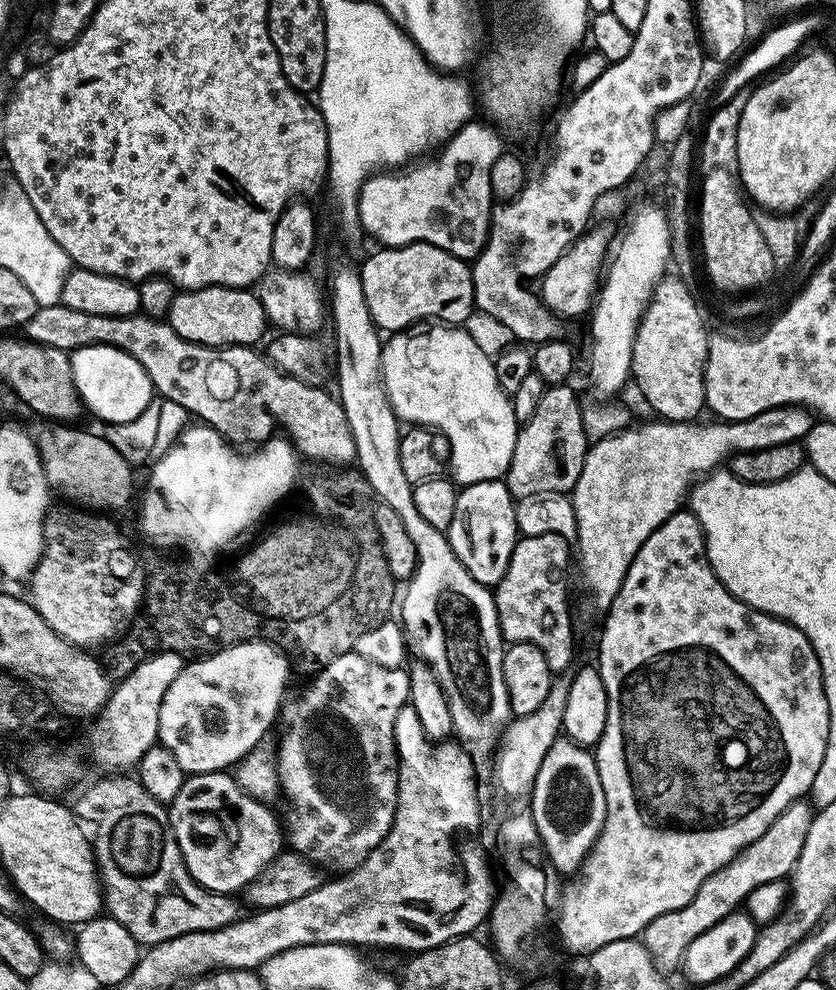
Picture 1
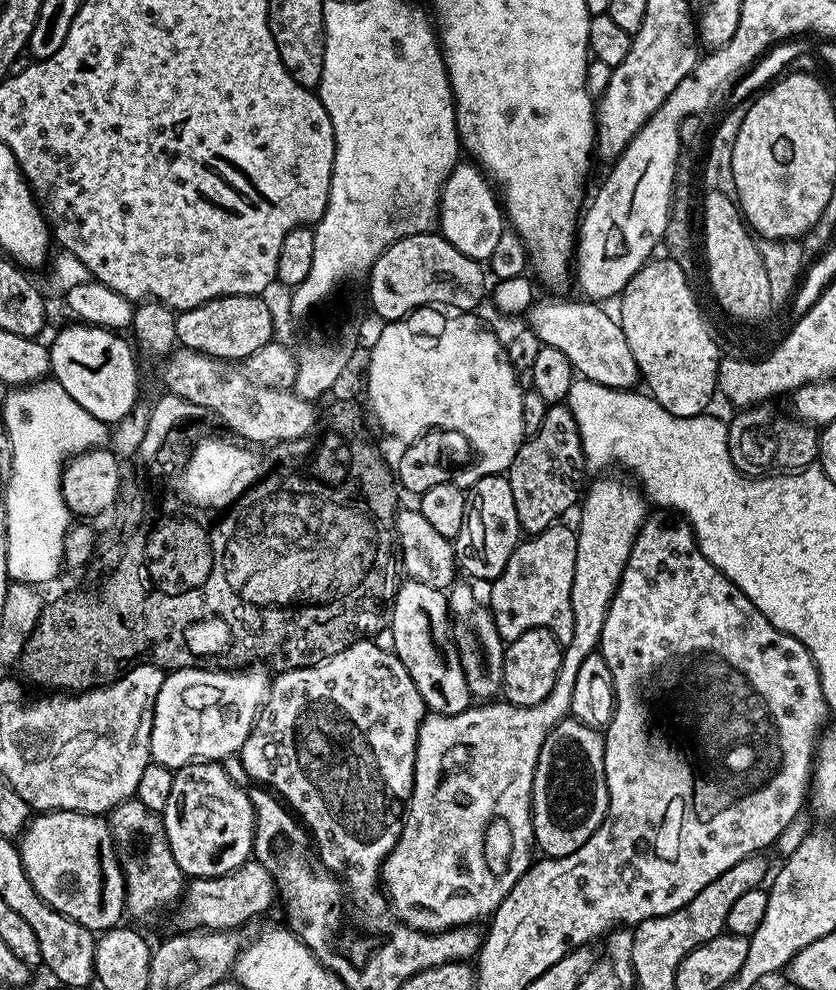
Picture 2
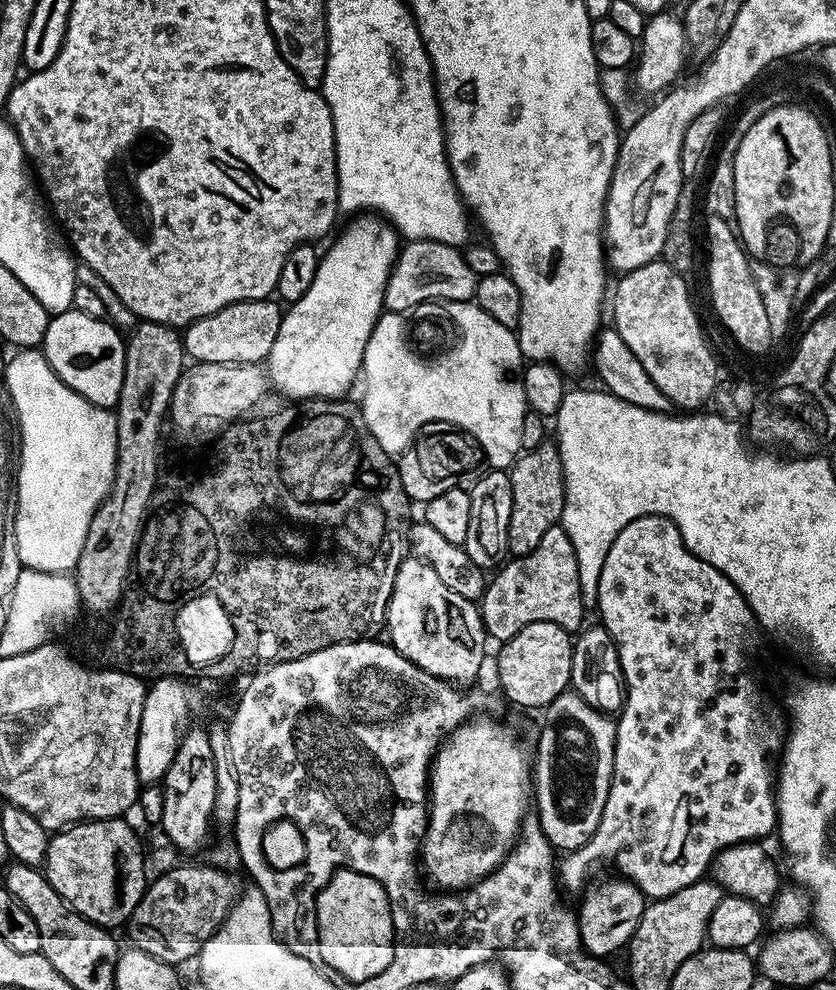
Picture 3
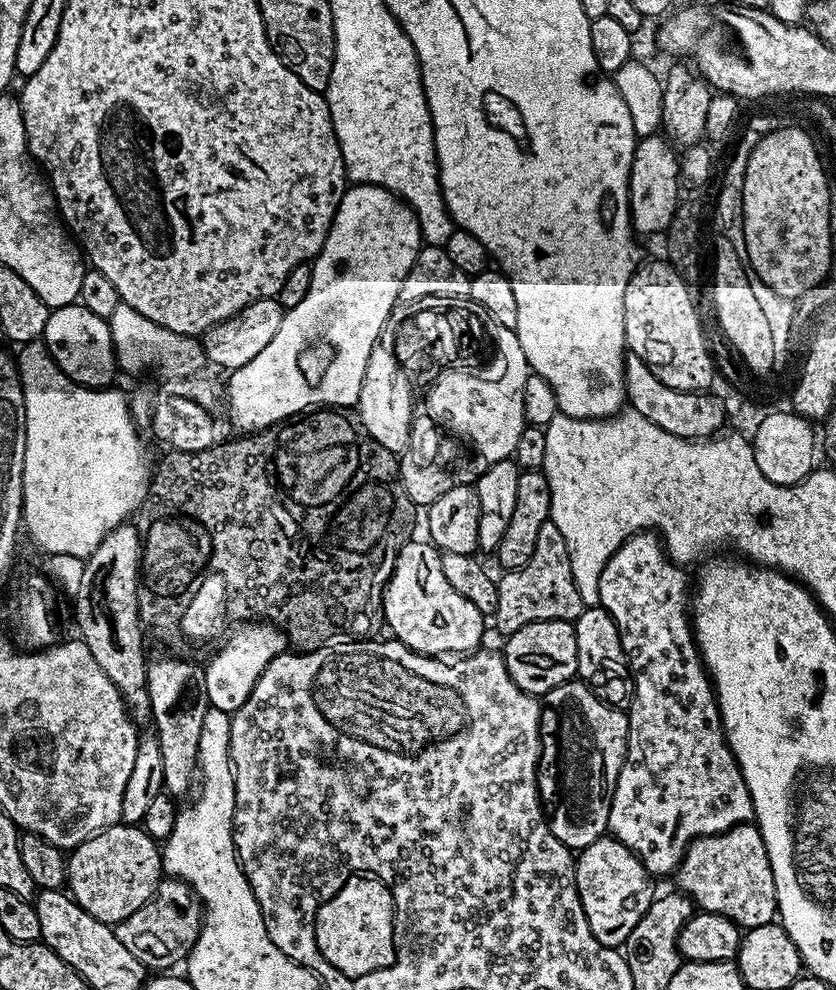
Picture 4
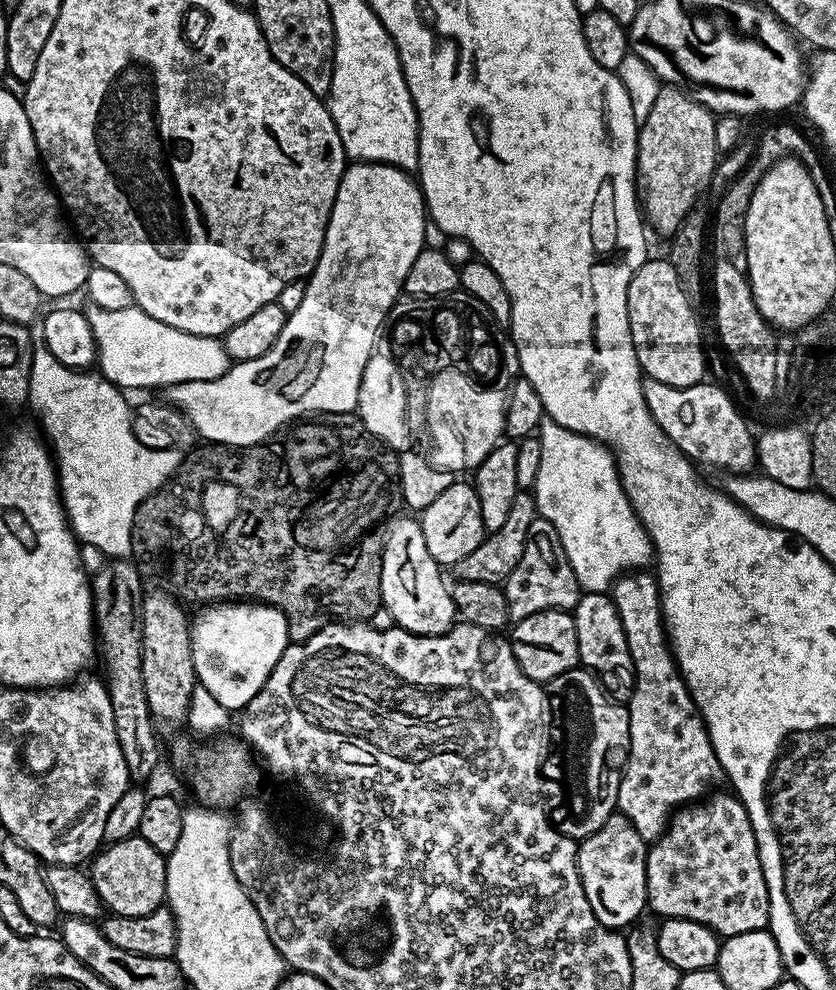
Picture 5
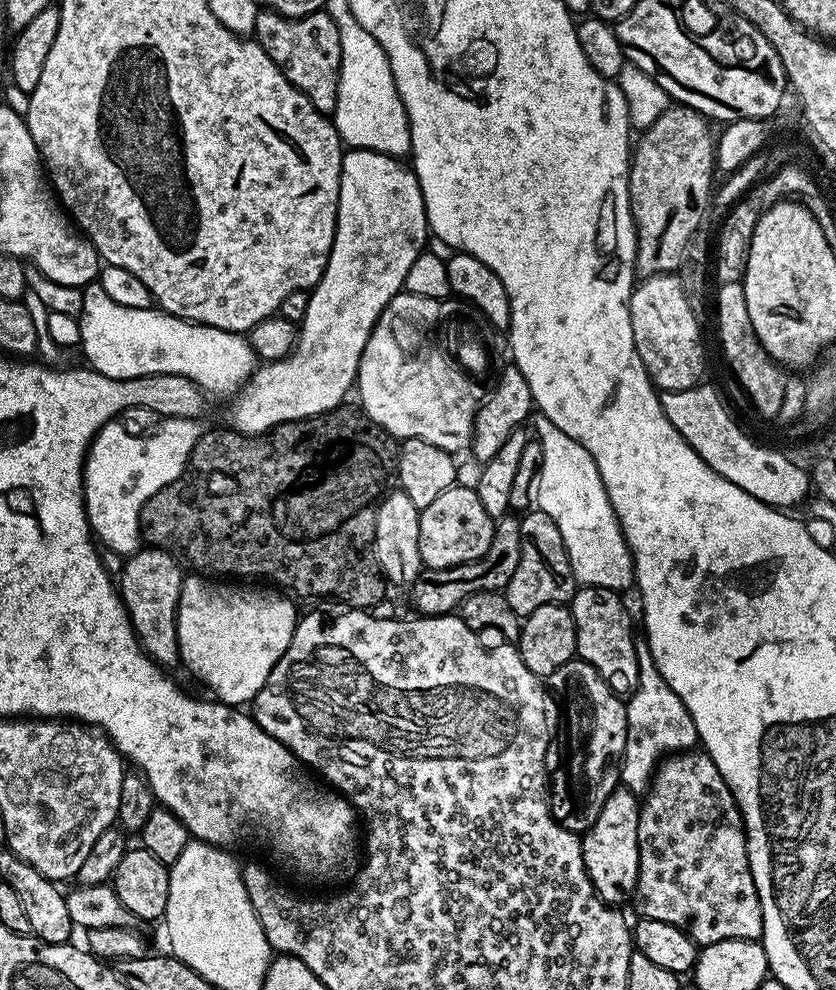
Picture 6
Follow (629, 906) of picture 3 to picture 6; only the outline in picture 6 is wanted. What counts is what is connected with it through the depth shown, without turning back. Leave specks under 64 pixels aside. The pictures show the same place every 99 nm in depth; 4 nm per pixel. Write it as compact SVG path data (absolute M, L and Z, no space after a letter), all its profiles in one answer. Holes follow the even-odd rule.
M618 786L606 798L606 806L602 806L602 814L582 836L582 854L584 865L597 896L609 906L624 906L636 895L638 882L638 822L640 821L640 805L637 793L629 788Z

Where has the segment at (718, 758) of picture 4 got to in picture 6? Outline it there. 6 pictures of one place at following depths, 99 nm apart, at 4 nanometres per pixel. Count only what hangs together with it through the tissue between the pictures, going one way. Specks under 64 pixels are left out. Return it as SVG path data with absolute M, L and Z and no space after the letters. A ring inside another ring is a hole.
M637 643L636 657L638 686L626 700L626 746L620 759L620 784L631 792L644 794L661 760L678 752L695 749L698 737L690 710L686 710L682 698L678 698L678 694L670 690L666 678L662 678L647 643Z

